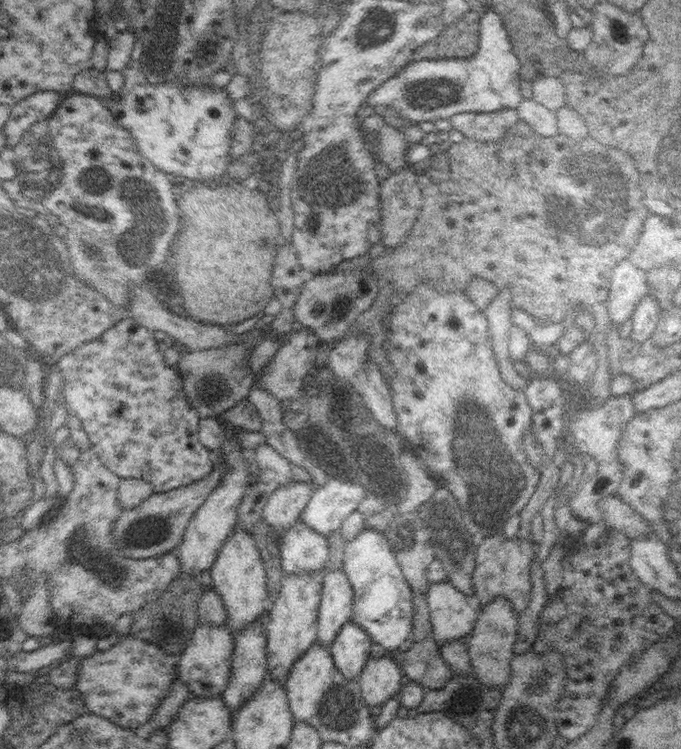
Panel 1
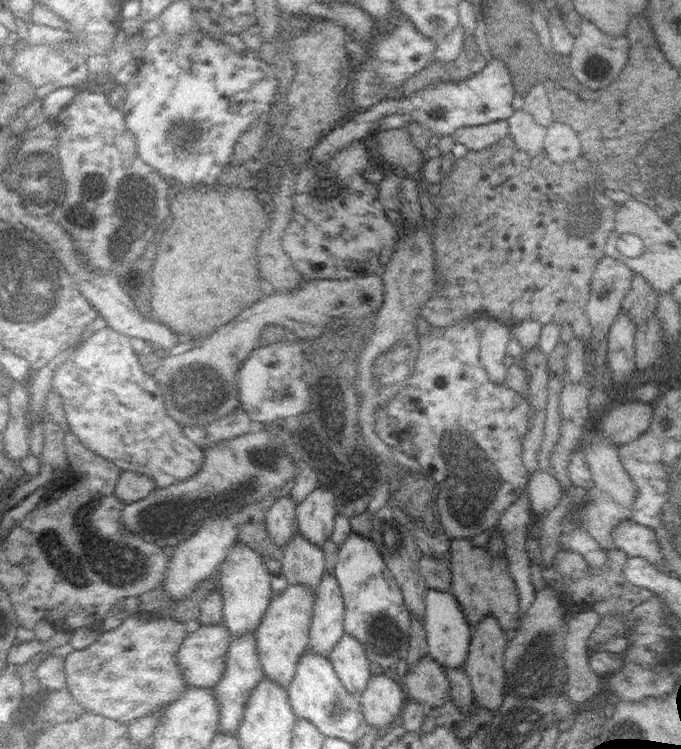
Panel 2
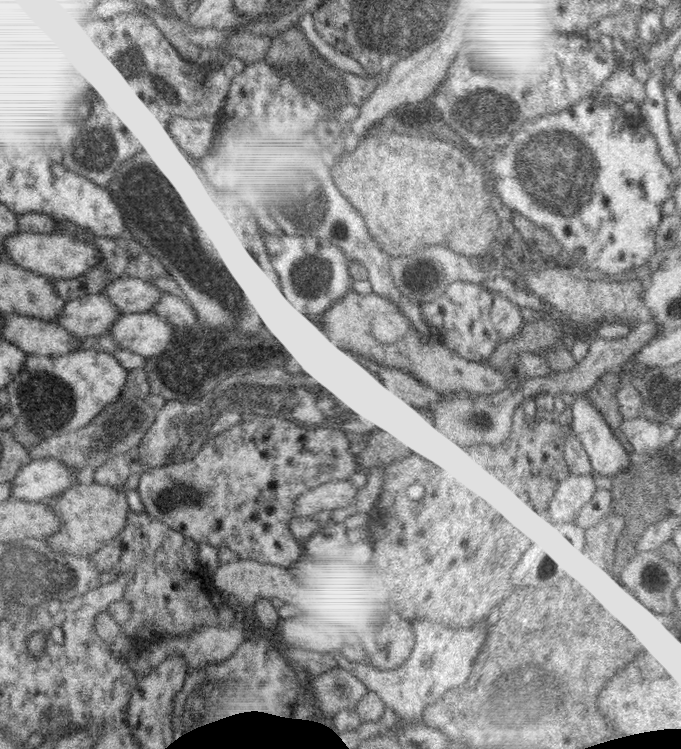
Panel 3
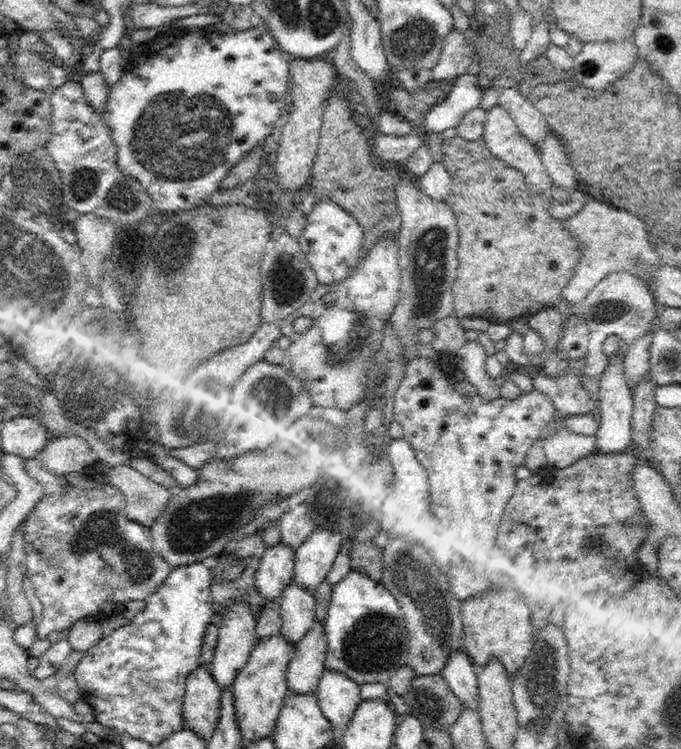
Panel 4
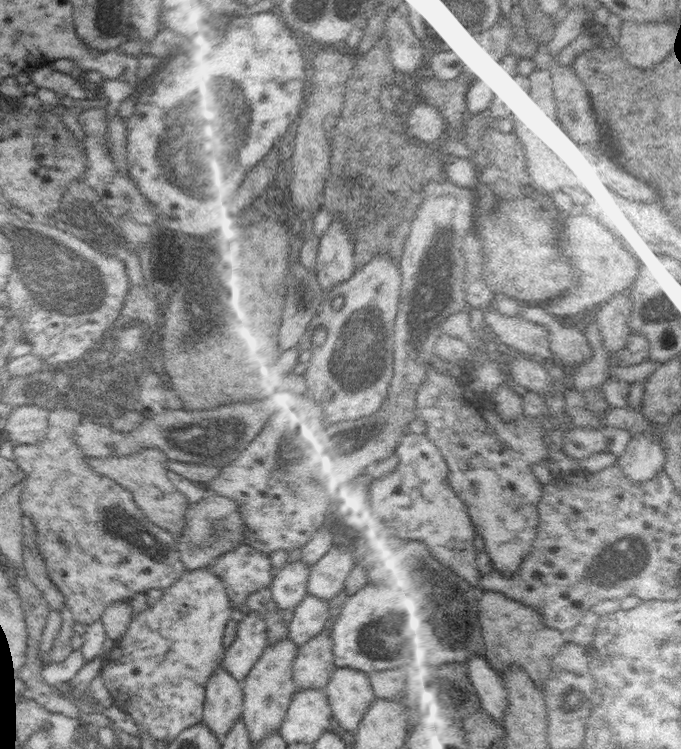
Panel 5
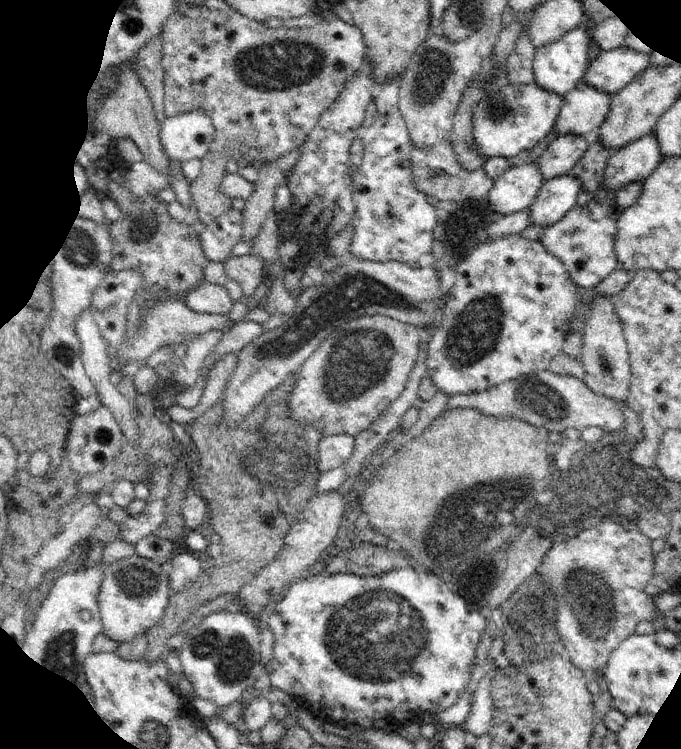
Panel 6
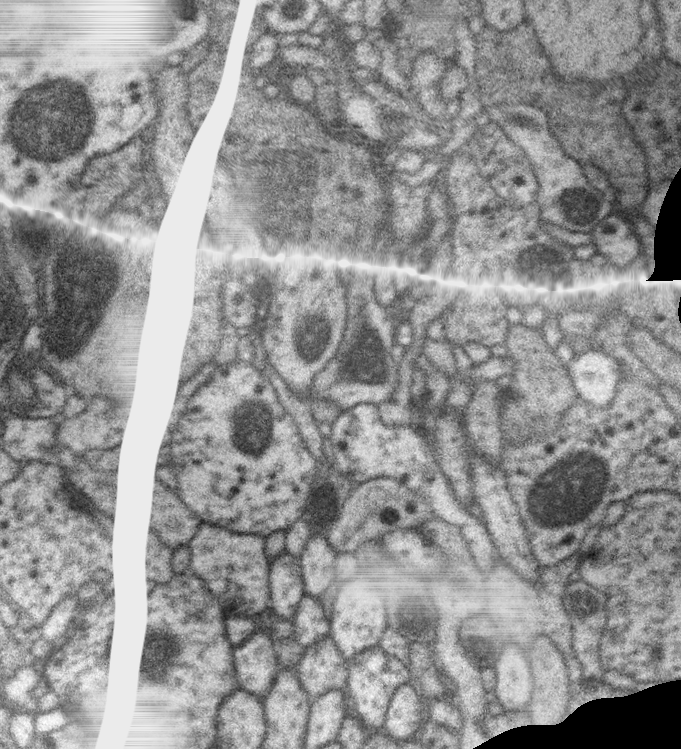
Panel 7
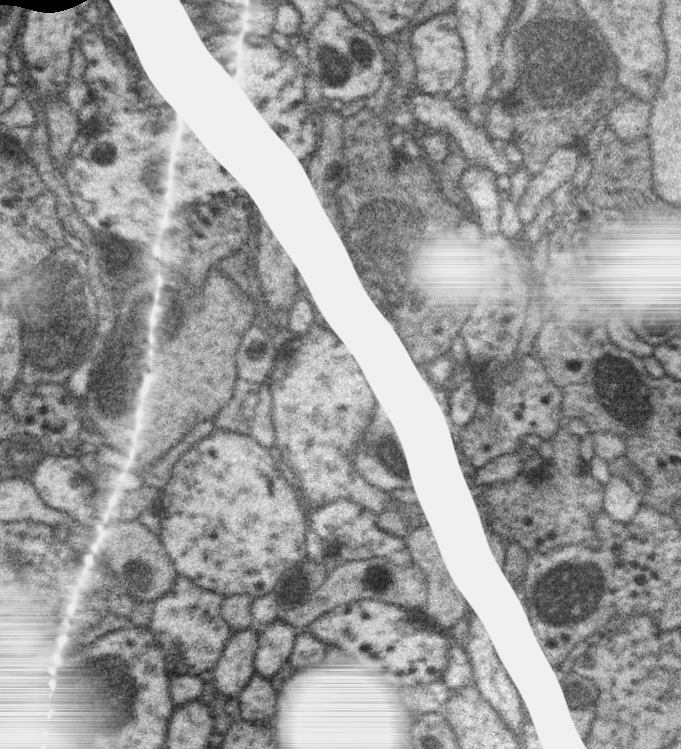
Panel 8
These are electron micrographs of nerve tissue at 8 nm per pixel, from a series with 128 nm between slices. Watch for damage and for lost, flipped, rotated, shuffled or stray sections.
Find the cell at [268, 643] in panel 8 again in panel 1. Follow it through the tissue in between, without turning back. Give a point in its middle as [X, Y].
[333, 504]

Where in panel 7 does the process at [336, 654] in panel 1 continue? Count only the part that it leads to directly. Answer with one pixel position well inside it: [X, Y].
[374, 676]

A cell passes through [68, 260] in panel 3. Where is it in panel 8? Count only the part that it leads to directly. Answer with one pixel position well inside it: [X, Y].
[190, 732]

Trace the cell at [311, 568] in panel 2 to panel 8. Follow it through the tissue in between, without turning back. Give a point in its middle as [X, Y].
[257, 703]

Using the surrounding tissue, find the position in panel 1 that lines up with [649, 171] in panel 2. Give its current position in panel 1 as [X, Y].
[669, 174]

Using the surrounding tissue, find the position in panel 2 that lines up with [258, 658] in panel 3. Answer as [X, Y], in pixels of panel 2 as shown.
[648, 455]

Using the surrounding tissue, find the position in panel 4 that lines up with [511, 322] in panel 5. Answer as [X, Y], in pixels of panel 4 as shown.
[491, 328]

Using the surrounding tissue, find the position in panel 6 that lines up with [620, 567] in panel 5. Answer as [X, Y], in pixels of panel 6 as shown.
[256, 62]

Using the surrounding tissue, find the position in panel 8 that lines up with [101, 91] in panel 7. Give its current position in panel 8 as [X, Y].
[271, 110]

